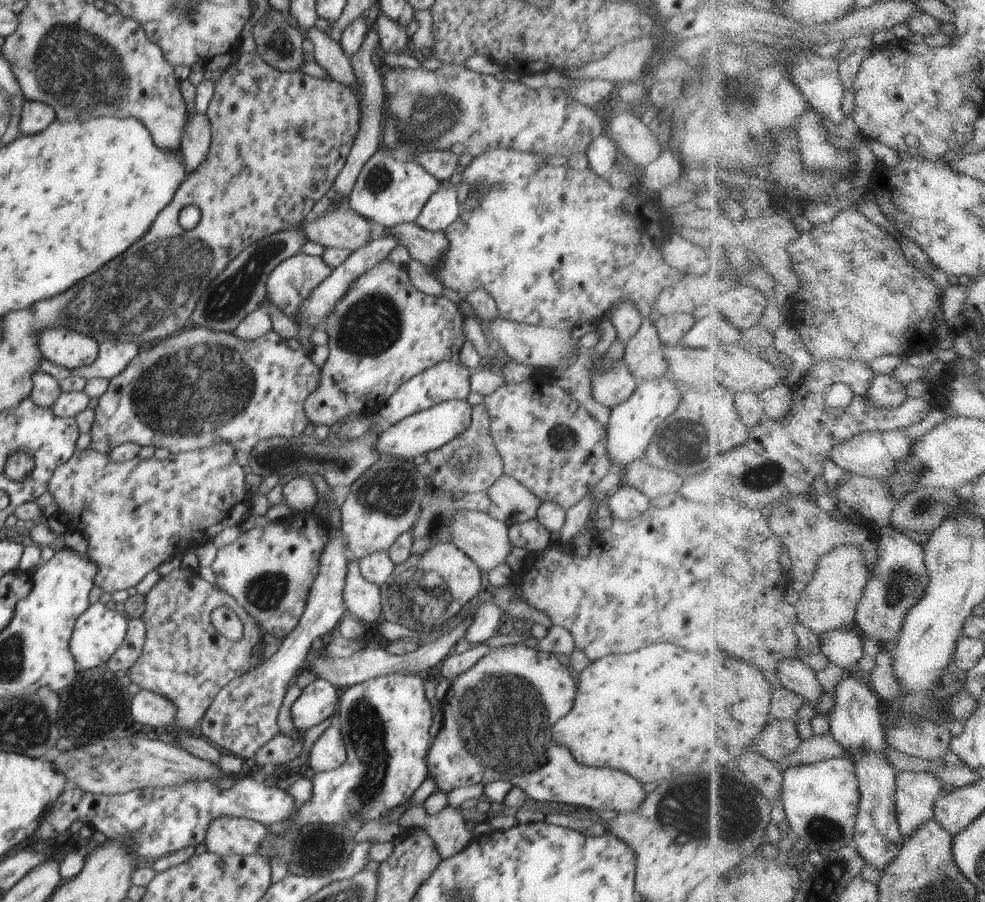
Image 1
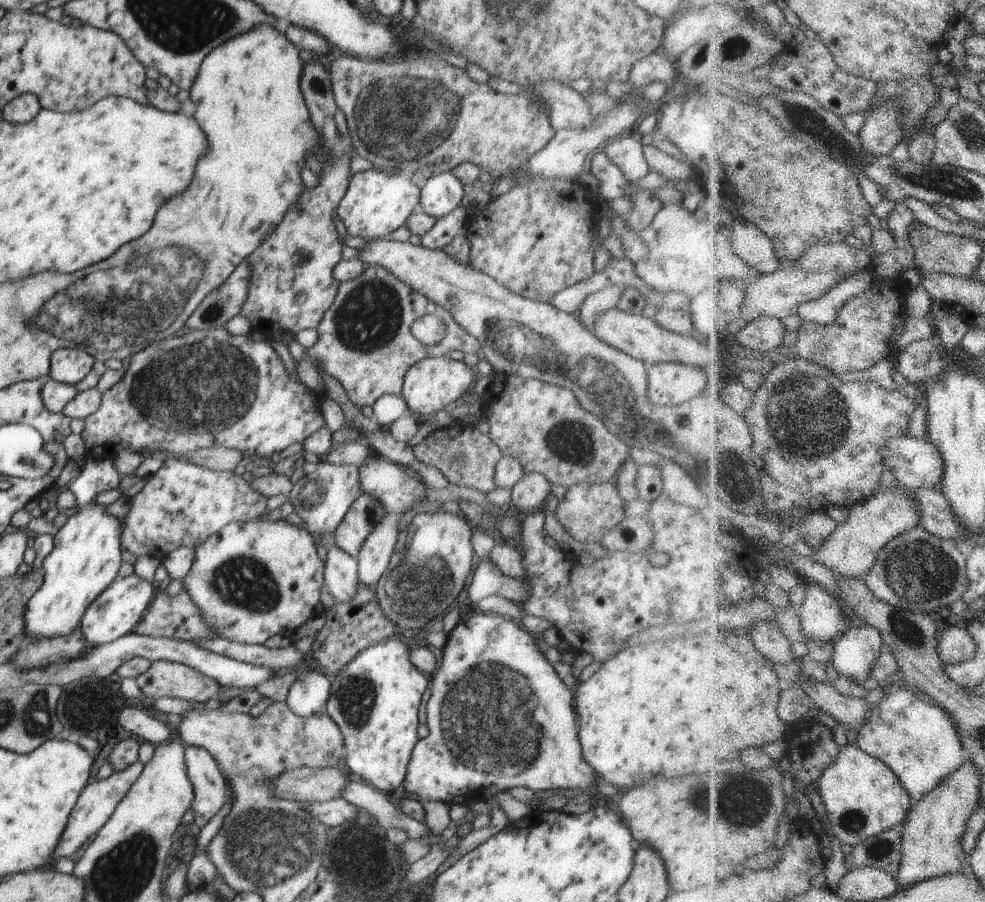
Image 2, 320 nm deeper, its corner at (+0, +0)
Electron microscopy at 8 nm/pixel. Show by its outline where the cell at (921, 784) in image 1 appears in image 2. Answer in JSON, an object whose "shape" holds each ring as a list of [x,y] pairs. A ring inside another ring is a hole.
{"shape":[[[902,687],[885,696],[860,730],[857,744],[893,768],[918,803],[962,769],[969,753],[951,712],[938,704],[926,704],[915,696],[916,691]]]}

